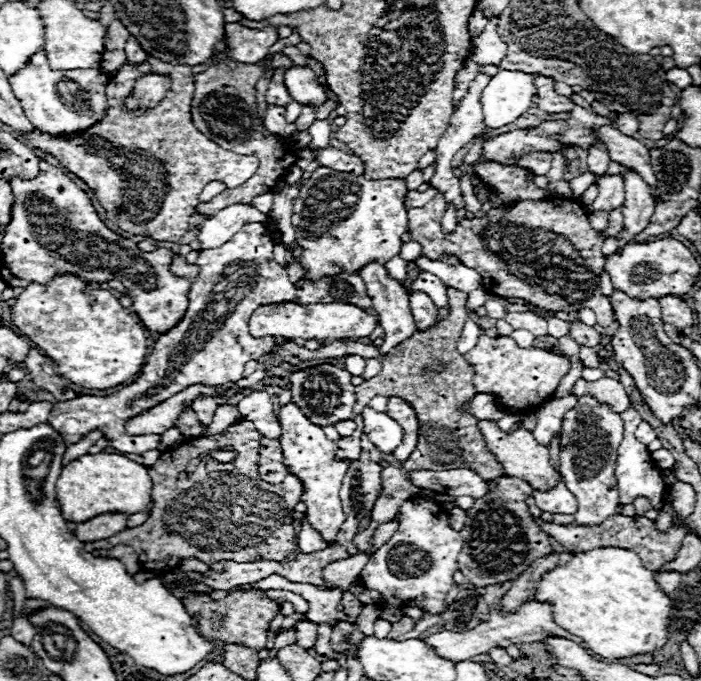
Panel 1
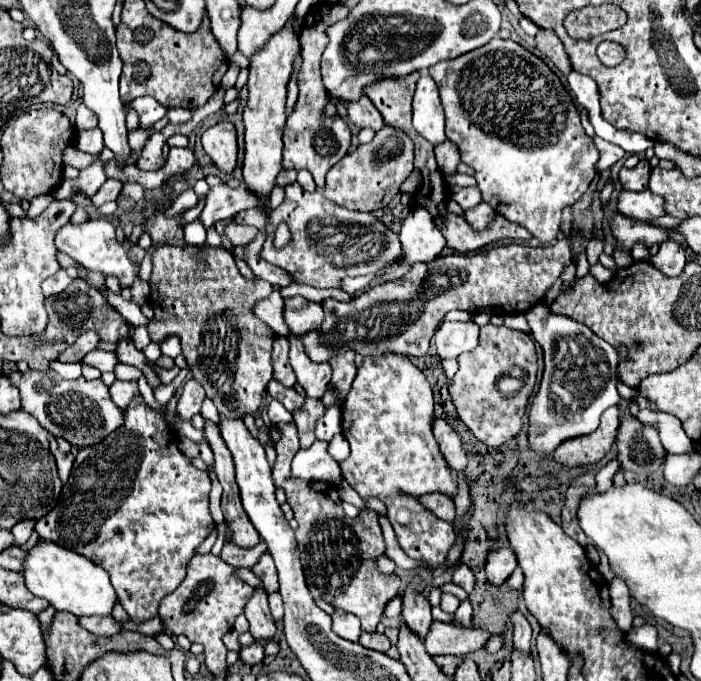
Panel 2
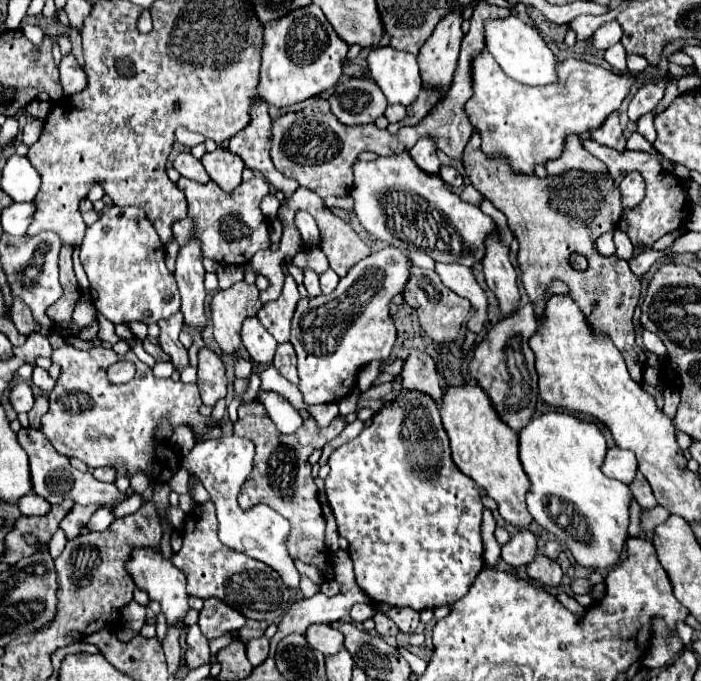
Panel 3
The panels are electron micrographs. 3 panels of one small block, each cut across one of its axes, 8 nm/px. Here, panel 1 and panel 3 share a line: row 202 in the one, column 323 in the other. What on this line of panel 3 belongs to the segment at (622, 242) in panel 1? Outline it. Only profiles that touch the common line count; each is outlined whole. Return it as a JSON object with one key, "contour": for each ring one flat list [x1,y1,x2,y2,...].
{"contour":[[312,624,304,636,308,644,320,650,324,656,332,656,344,648,344,634,328,624]]}

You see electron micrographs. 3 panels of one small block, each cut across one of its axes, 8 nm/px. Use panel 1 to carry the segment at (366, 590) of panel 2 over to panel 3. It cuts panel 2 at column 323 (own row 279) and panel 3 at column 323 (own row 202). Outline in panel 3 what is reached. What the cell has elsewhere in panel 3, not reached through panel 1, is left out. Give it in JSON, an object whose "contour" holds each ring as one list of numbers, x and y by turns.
{"contour":[[254,400,238,408,238,420,234,422,232,430,236,436,248,438,256,446,254,468,240,490,238,502,242,504,242,508,250,508,262,502,274,508,278,514,282,514,290,522,290,536,288,536,290,556,300,558,304,564,318,568,324,580,334,580,334,566,330,562,330,550,324,540,326,520,322,516,322,508,318,502,318,488,310,474,312,466,308,462,308,456,312,454,312,450,322,448,326,442,336,438,344,430,344,426,346,420,342,416,336,416,326,428,320,428,320,432,314,432,312,428,312,444,296,444,294,436,286,436,276,430,266,408,258,400]]}

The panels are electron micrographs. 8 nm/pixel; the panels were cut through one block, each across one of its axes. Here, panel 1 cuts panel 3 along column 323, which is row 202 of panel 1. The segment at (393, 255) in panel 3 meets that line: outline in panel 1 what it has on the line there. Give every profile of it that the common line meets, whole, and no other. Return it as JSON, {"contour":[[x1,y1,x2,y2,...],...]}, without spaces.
{"contour":[[322,166,316,168,300,188,298,198,294,200,294,214,292,214,292,226,296,238,306,240,306,242,298,242,298,246,302,248,300,262,308,278,316,282,316,278,324,278,328,274,356,272,360,266,364,266,370,260,378,260,386,264,390,258,398,256,404,244,400,236,408,228,408,212,404,206,406,194,408,188,404,178,368,180,364,176,354,176,354,174,336,174,336,170,328,170]]}

